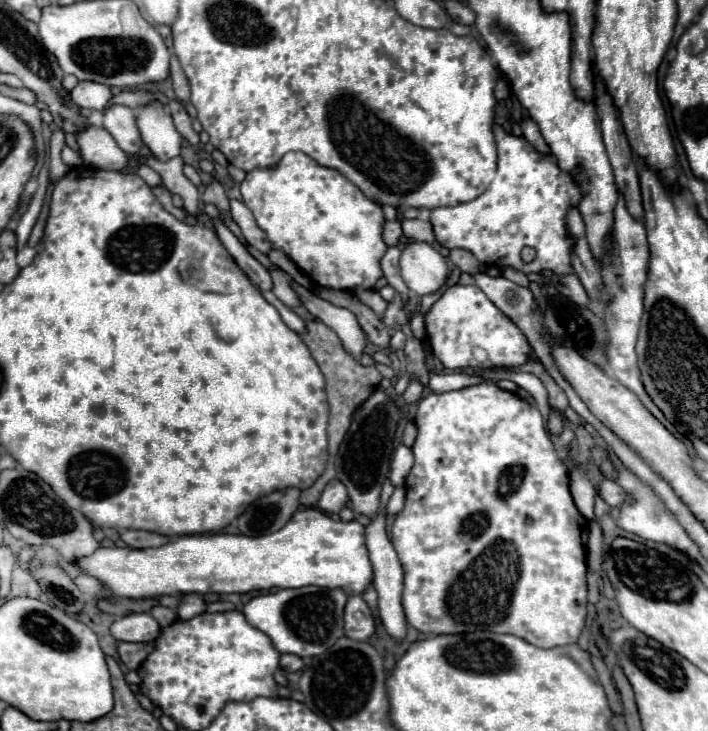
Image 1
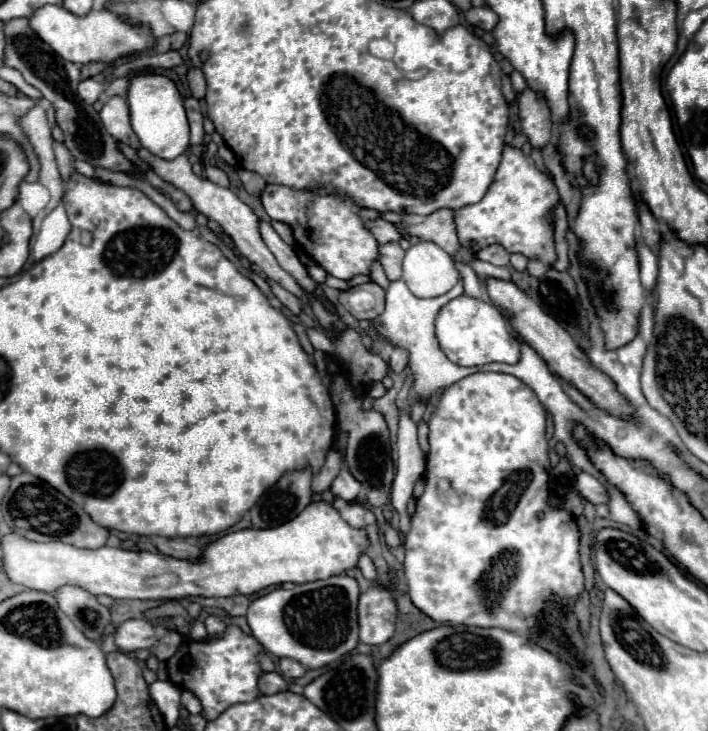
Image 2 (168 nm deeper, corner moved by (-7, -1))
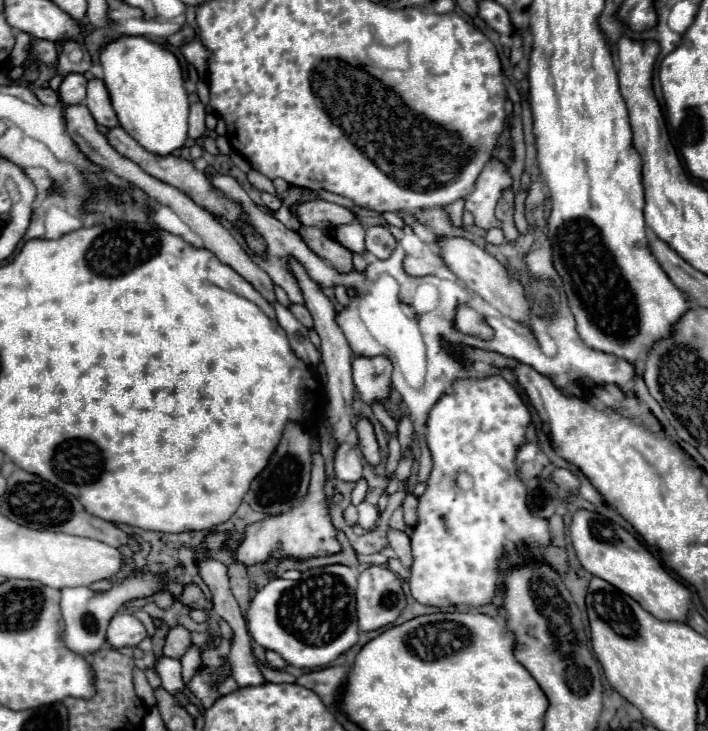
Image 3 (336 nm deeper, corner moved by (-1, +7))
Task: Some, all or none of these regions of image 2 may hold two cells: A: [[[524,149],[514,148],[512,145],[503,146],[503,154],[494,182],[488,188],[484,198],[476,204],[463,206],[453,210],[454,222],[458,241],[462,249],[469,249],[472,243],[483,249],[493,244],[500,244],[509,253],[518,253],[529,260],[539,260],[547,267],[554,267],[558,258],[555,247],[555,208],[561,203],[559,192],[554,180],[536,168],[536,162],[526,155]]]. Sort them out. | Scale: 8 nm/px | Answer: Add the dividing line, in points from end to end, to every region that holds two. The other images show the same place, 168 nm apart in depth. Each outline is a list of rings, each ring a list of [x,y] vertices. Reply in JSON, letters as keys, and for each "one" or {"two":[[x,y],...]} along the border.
{"A":"one"}

